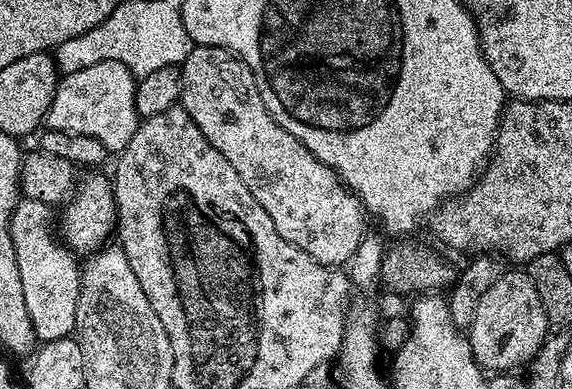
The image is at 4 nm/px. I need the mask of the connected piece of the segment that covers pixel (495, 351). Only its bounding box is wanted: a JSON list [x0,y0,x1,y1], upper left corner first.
[468,271,548,371]

